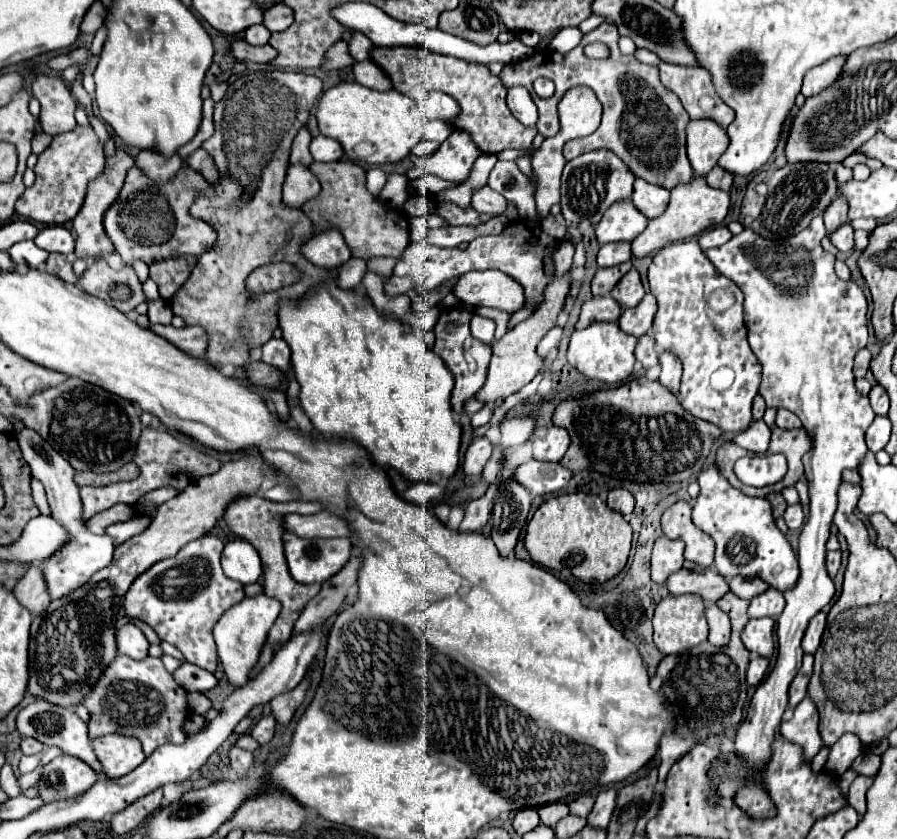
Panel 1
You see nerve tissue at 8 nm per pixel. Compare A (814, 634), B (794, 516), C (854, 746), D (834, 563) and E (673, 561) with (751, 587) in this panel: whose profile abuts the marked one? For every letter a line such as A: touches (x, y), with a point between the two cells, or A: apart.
A: apart
B: apart
C: apart
D: apart
E: apart

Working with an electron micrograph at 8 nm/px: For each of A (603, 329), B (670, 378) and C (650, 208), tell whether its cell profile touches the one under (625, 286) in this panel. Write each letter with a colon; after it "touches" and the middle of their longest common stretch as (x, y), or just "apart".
A: apart
B: apart
C: apart

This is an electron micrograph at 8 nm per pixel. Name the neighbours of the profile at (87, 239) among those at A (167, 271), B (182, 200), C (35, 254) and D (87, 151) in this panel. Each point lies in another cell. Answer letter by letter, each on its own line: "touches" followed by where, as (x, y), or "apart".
A: apart
B: touches (108, 208)
C: apart
D: touches (87, 187)

